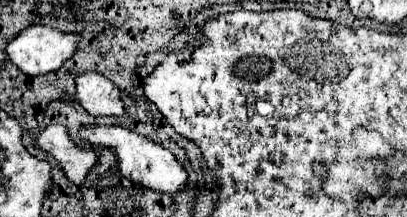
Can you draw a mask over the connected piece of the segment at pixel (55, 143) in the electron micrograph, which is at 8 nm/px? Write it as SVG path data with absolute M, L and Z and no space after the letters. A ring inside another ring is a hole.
M63 124L47 126L47 130L37 136L37 146L51 154L59 162L67 178L75 184L81 184L89 170L97 164L97 152L77 146Z

